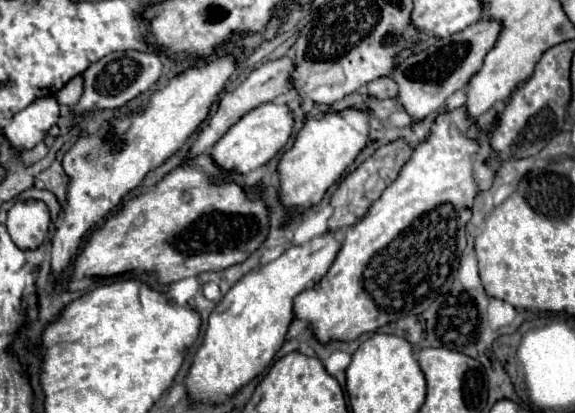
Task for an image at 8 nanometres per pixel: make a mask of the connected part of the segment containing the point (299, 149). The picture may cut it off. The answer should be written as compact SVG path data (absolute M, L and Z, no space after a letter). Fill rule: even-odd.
M346 109L342 113L318 113L310 115L296 135L292 147L284 151L284 155L278 161L278 199L288 211L306 209L312 205L318 205L328 191L330 185L334 185L348 165L354 163L356 155L366 147L368 143L368 131L370 131L370 113Z

